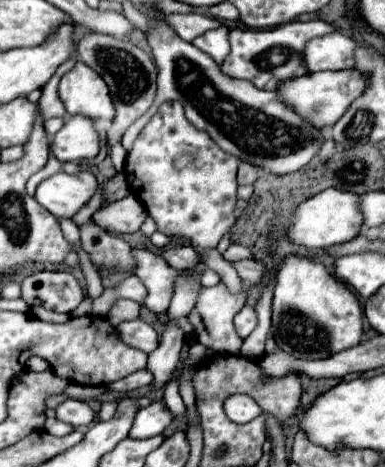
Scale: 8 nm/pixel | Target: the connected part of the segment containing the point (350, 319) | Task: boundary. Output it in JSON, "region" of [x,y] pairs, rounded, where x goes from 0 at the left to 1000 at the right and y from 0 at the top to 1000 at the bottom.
{"region":[[[761,546],[735,559],[719,585],[704,717],[725,747],[777,769],[844,769],[860,756],[881,756],[938,734],[943,670],[906,615],[870,597],[839,563]]]}

